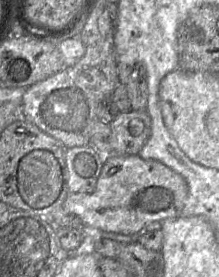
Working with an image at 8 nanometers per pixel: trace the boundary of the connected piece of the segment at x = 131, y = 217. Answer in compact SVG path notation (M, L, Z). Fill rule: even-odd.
M109 154L105 157L96 186L89 193L69 193L63 203L65 212L78 217L91 232L104 231L119 234L136 234L144 230L152 221L164 221L180 216L188 193L184 178L166 165L151 159L142 159L139 155Z

